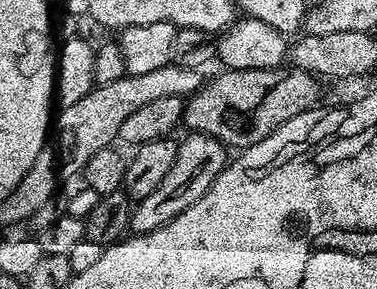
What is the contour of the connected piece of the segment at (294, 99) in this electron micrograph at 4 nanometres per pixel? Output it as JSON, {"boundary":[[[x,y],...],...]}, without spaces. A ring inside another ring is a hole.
{"boundary":[[[290,66],[289,71],[285,70],[281,67],[222,70],[222,75],[215,76],[210,83],[208,80],[195,94],[188,96],[184,126],[189,126],[190,132],[210,135],[229,149],[244,149],[263,141],[263,137],[279,129],[279,125],[291,121],[291,117],[318,106],[317,98],[321,95],[317,88],[318,76],[294,66]]]}

